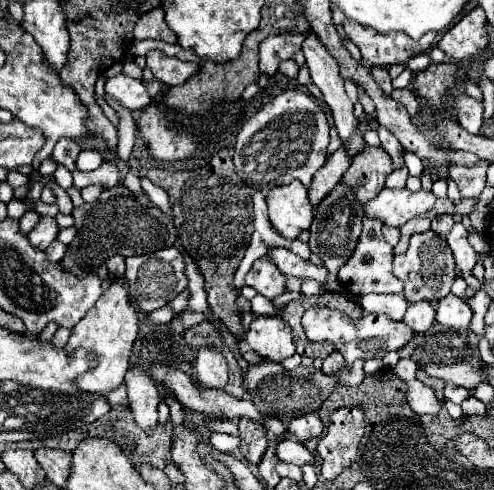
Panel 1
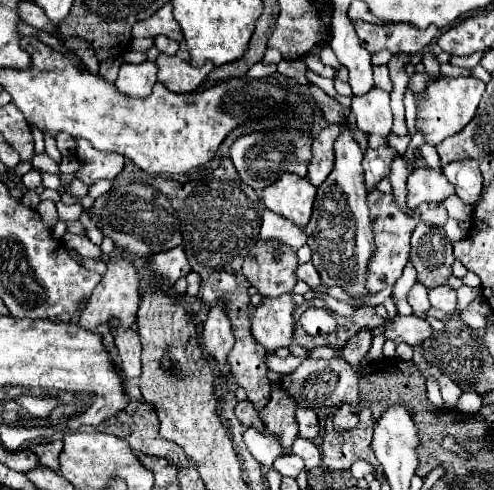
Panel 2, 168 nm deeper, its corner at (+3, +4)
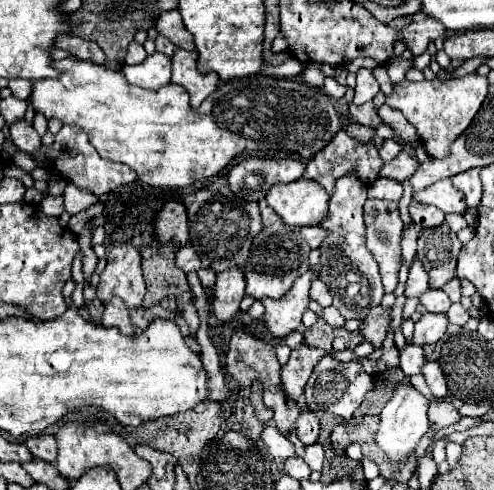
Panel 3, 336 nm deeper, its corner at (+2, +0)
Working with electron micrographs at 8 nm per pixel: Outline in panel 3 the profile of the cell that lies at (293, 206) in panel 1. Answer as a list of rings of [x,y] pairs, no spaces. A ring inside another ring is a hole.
[[[302,177],[294,183],[276,183],[266,193],[268,205],[286,225],[318,225],[326,217],[328,193],[314,181]]]

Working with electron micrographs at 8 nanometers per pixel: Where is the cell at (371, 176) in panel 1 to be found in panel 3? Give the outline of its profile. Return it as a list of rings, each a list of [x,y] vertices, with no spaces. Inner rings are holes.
[[[402,149],[392,161],[388,161],[388,163],[382,165],[382,169],[378,171],[378,175],[402,183],[402,181],[408,179],[416,169],[418,169],[418,161],[414,159],[414,155],[412,155],[410,151],[404,151],[404,149]]]

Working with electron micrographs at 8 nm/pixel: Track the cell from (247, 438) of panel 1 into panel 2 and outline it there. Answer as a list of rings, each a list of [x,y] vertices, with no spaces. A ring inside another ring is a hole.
[[[243,399],[243,401],[237,403],[235,415],[237,415],[237,419],[239,419],[241,423],[245,423],[247,427],[255,427],[255,429],[259,429],[259,431],[265,429],[259,413],[255,411],[255,407],[253,407],[253,403],[251,403],[249,399]]]

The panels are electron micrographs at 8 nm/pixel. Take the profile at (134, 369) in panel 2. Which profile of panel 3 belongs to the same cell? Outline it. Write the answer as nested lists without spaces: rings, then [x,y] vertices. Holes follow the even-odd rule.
[[[110,299],[110,303],[106,303],[104,315],[102,315],[102,325],[104,327],[116,327],[116,329],[120,329],[120,333],[124,333],[128,337],[136,335],[134,325],[130,321],[130,313],[120,299]]]

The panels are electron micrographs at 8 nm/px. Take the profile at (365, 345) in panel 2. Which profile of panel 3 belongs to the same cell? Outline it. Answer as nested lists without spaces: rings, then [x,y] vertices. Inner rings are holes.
[[[374,307],[362,319],[358,331],[366,341],[372,343],[374,349],[378,349],[382,345],[386,333],[388,333],[388,323],[390,323],[390,313],[384,311],[382,307]]]

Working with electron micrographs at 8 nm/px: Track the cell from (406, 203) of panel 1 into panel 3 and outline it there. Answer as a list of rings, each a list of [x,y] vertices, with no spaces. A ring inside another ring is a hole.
[[[450,179],[446,181],[438,181],[422,191],[416,191],[412,195],[414,201],[418,203],[428,203],[434,205],[438,209],[442,209],[444,213],[464,213],[466,211],[466,203],[462,199],[462,191],[458,191]]]

